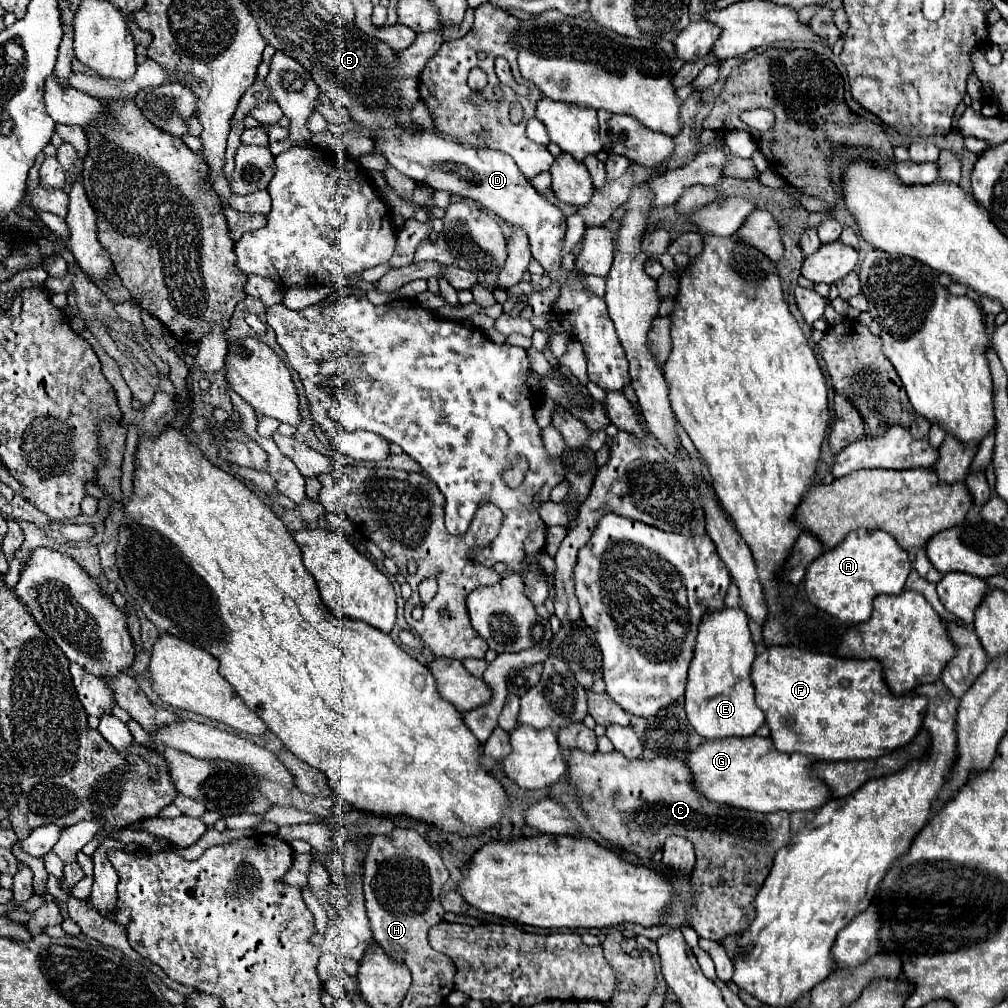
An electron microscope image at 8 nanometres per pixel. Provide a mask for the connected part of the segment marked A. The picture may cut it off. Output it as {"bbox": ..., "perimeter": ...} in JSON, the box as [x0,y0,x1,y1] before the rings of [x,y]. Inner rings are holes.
{"bbox":[804,530,912,622],"perimeter":[[[854,530],[842,544],[816,558],[806,572],[804,586],[808,600],[842,622],[864,622],[872,614],[872,600],[878,594],[900,594],[912,570],[908,552],[884,530]]]}

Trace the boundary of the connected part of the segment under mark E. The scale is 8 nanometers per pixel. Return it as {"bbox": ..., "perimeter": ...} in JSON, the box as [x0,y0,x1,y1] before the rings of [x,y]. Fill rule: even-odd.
{"bbox":[686,608,764,740],"perimeter":[[[724,608],[720,612],[712,612],[700,624],[700,632],[696,638],[694,658],[688,672],[688,686],[686,686],[686,718],[692,728],[704,740],[720,740],[720,738],[746,738],[752,736],[764,724],[764,712],[758,708],[754,700],[754,684],[750,678],[752,662],[756,658],[756,646],[750,636],[746,612],[742,608]]]}

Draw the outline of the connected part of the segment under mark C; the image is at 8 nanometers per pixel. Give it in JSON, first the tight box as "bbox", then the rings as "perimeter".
{"bbox":[566,750,790,940],"perimeter":[[[572,750],[566,762],[570,766],[568,778],[578,790],[578,802],[582,810],[586,812],[592,826],[616,848],[632,852],[640,858],[650,858],[654,850],[662,846],[670,834],[680,834],[694,842],[696,866],[692,872],[694,874],[692,890],[694,890],[696,906],[688,910],[688,916],[694,922],[694,930],[698,932],[700,938],[720,940],[726,934],[746,930],[748,922],[752,922],[752,918],[756,916],[754,898],[772,868],[772,860],[776,852],[784,848],[790,840],[790,814],[788,812],[760,814],[760,812],[748,812],[742,808],[734,808],[732,812],[732,806],[708,800],[694,786],[692,770],[682,760],[676,760],[676,758],[628,760],[616,750],[608,754],[602,754],[602,752],[584,754],[584,752]]]}

